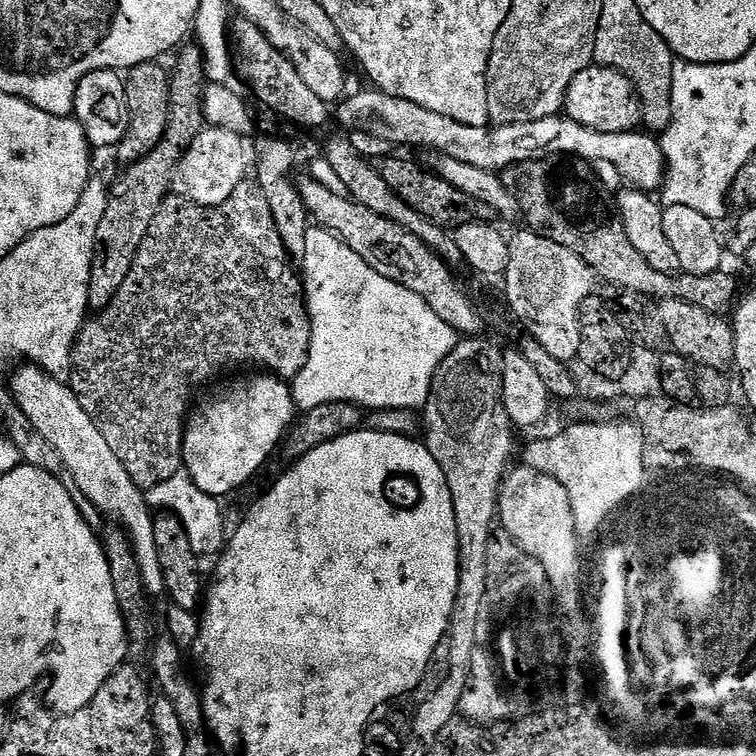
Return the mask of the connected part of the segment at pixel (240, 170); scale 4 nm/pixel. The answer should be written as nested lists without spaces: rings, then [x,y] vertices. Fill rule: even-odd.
[[[205,126],[188,147],[186,154],[182,154],[182,162],[178,162],[178,170],[174,170],[172,192],[179,196],[180,199],[188,200],[199,208],[217,208],[222,206],[222,202],[226,202],[226,198],[230,198],[230,194],[234,194],[234,190],[238,190],[238,186],[245,183],[247,176],[244,175],[247,172],[249,175],[250,148],[244,145],[244,140],[245,137],[241,133]]]

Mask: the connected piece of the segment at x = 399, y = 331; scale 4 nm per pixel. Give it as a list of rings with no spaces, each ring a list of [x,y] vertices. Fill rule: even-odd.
[[[309,226],[304,235],[304,247],[302,257],[304,256],[304,272],[302,268],[302,283],[304,285],[304,295],[308,306],[308,317],[312,320],[312,341],[308,351],[308,361],[304,369],[297,374],[291,381],[292,398],[296,402],[297,409],[307,410],[314,406],[322,406],[322,402],[350,402],[359,404],[365,410],[383,410],[393,408],[394,410],[420,410],[428,403],[428,395],[432,393],[432,379],[442,366],[442,362],[456,349],[458,343],[458,334],[414,290],[406,290],[406,286],[398,286],[398,282],[390,282],[390,278],[382,278],[378,270],[366,266],[350,246],[343,244],[334,233],[326,228],[319,226]]]

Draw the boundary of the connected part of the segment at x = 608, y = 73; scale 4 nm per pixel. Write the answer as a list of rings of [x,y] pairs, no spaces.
[[[583,68],[574,78],[574,82],[570,82],[568,92],[564,96],[563,111],[569,120],[578,122],[590,130],[610,134],[634,132],[642,124],[640,97],[636,94],[635,84],[623,72],[617,72],[614,68]]]

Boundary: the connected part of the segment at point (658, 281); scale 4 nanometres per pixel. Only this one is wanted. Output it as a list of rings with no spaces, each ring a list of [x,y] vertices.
[[[596,212],[596,216],[592,216],[592,220],[596,220],[596,236],[584,236],[584,261],[599,279],[601,276],[610,284],[608,286],[625,292],[637,292],[651,297],[656,302],[685,300],[688,304],[713,314],[724,314],[724,311],[727,313],[733,307],[737,299],[736,280],[727,270],[711,272],[705,276],[671,274],[654,270],[642,258],[642,254],[634,250],[634,244],[630,242],[624,228],[616,228],[616,221],[619,219],[619,215],[604,216],[604,212]]]

